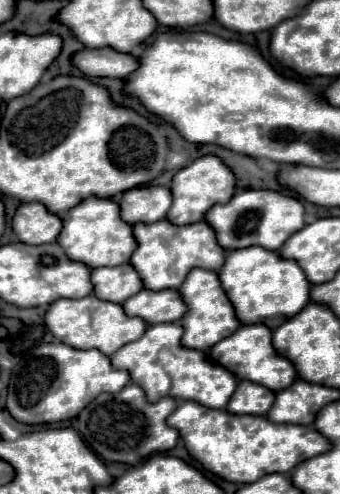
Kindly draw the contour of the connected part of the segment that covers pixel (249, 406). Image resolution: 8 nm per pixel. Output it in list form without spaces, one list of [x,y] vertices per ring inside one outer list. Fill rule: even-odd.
[[[239,381],[225,411],[237,415],[265,415],[275,401],[275,393],[251,381]]]

